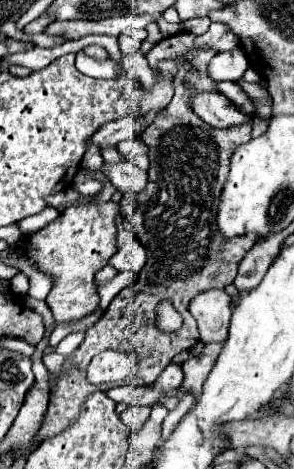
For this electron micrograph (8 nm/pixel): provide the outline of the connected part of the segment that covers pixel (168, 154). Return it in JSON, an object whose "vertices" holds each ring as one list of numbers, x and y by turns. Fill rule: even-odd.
{"vertices":[[181,66,177,70,177,74,173,76,173,88,175,88,175,96,173,100,157,112,155,120,147,126,147,130,143,132,143,142,149,146,149,158,151,158,151,168,149,168,149,186,145,188,145,192,133,196,133,216,131,216,131,232,139,238,139,242,145,244,147,248,147,264,143,268,143,272,135,274,135,284,129,284,123,292,119,292,107,312,85,332,85,340,79,344,79,348,67,356,65,360,65,368,59,374,51,374,53,378,53,388,49,392,49,408,47,414,43,416,43,422,35,434,33,440,33,450,47,438,57,436,59,432,63,432,67,426,71,426,81,410,83,404,87,400,89,392,89,382,85,378,85,370,91,362,91,358,95,354,99,354,101,350,109,350,109,346,125,346,131,344,141,356,143,362,139,364,139,372,135,374,135,386,145,386,145,384,153,384,157,380,157,376,171,364,171,358,181,352,181,350,189,350,197,340,199,340,199,332,195,318,189,312,189,304,191,300,211,288,227,288,233,284,235,276,237,276,237,266,241,262,241,258,257,244,257,236,255,234,245,234,245,236,235,236,235,238,225,238,217,226,217,212,219,212,219,204,221,204,221,192,223,192,223,184,229,176,229,164,231,164,231,154,235,152,235,148,239,144,245,144,251,140,251,126,239,126,239,128,227,128,227,130,217,130,211,128,209,124,205,124,203,120,199,120,199,116,189,108,189,88,185,88,183,84,185,78,185,66],[159,298,171,298,175,308,183,314,183,328,173,332,173,334,161,334,155,328,155,306,159,304]]}

